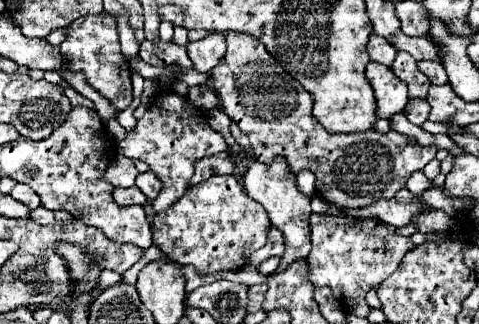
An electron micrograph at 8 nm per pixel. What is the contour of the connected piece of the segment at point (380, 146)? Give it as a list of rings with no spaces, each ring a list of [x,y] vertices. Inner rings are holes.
[[[228,32],[226,44],[228,44],[228,52],[222,58],[222,62],[214,66],[210,76],[210,86],[220,100],[220,108],[250,138],[252,152],[260,162],[270,164],[276,158],[282,158],[294,176],[302,170],[314,172],[316,192],[328,204],[340,208],[364,208],[378,200],[394,198],[394,194],[406,186],[406,180],[412,176],[412,172],[422,170],[436,156],[438,152],[436,148],[422,148],[412,138],[398,134],[394,130],[390,130],[388,134],[380,134],[376,130],[366,130],[356,134],[326,132],[322,124],[318,124],[318,120],[312,116],[310,92],[274,60],[274,56],[266,50],[266,46],[258,38],[242,32]]]

